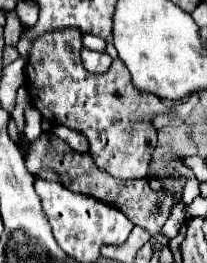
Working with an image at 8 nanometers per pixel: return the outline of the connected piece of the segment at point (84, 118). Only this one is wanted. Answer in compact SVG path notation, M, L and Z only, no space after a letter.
M79 29L49 31L35 39L25 67L31 103L53 123L67 125L85 135L89 141L89 153L99 169L119 179L147 177L149 161L157 143L153 117L167 113L165 105L155 95L133 87L131 75L119 57L113 59L105 73L97 75L87 71L79 57L81 47Z

